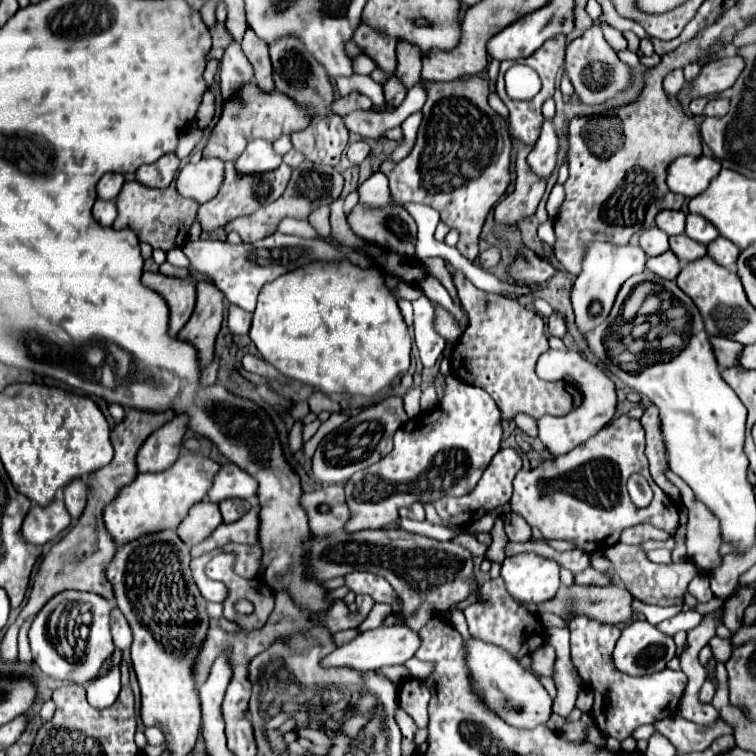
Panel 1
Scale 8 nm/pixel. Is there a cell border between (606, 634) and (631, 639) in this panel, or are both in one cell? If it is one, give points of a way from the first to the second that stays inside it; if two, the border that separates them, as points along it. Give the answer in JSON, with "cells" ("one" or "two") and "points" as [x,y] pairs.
{"cells":"two","points":[[621,631],[620,639],[617,639],[613,653],[613,661],[618,670],[621,670],[624,674],[638,677],[661,672],[667,667]]}

